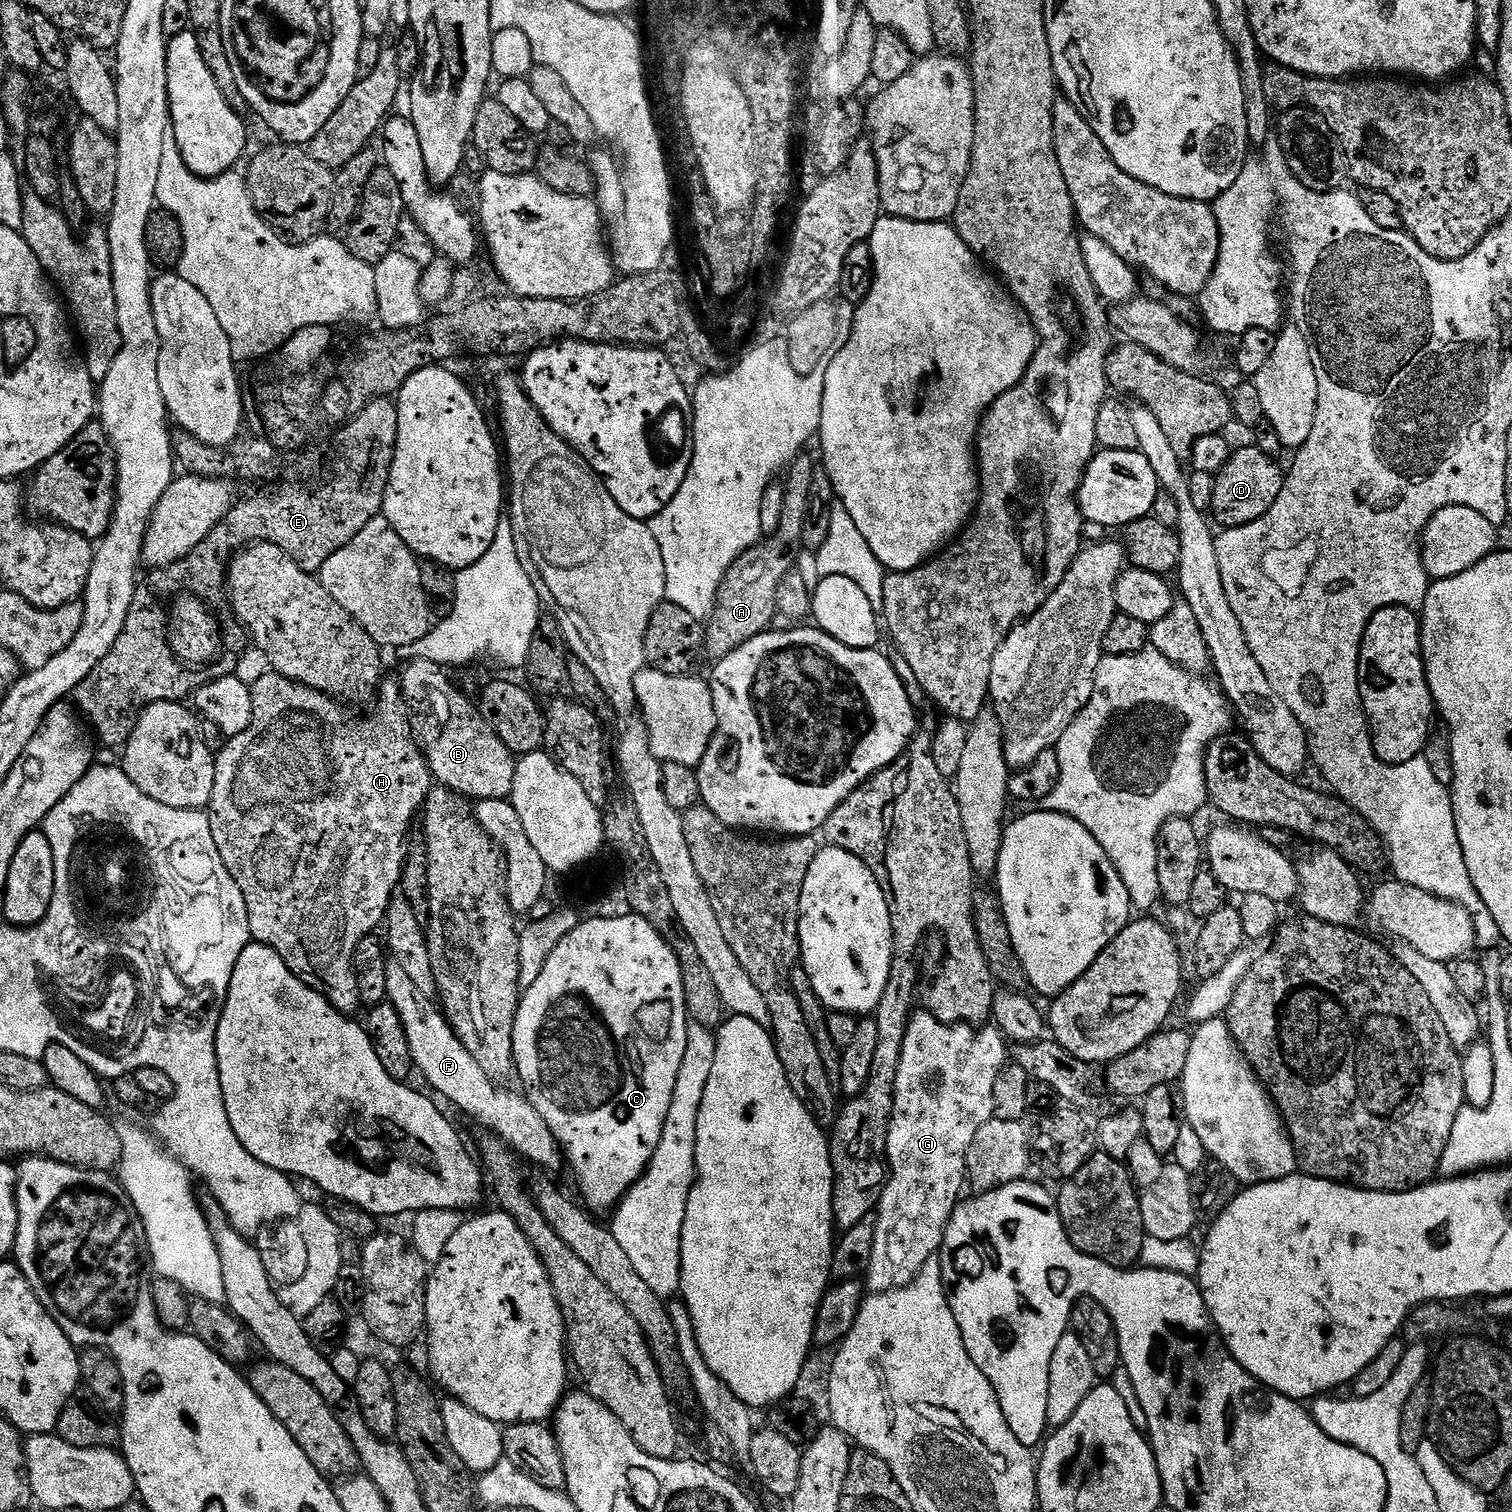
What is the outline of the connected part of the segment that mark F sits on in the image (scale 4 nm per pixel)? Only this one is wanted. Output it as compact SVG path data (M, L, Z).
M394 959L388 961L386 990L387 1003L392 1004L394 1010L398 1010L398 1018L402 1018L415 1071L424 1075L425 1082L433 1088L431 1091L437 1097L445 1096L466 1115L473 1116L478 1123L496 1131L493 1133L510 1145L517 1157L524 1159L525 1156L530 1163L537 1164L540 1170L548 1174L556 1174L552 1172L558 1171L560 1167L563 1169L566 1161L560 1145L557 1144L554 1134L548 1132L544 1119L532 1108L530 1101L519 1091L503 1092L497 1081L489 1078L482 1066L474 1062L470 1050L462 1046L455 1030L448 1025L441 1005L433 997L422 994L422 990L418 990L418 985Z

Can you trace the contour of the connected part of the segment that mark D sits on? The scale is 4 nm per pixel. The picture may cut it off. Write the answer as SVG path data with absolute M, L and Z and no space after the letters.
M1255 446L1237 447L1220 472L1215 473L1212 482L1210 516L1217 525L1237 528L1262 518L1278 502L1278 494L1284 485L1285 469L1276 465L1273 457L1262 454Z

